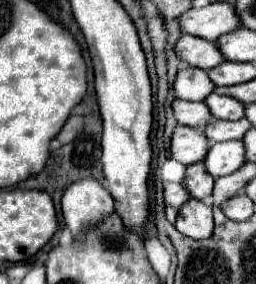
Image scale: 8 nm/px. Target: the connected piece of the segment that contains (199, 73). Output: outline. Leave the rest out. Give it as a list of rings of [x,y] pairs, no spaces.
[[[181,68],[173,84],[175,96],[181,100],[205,100],[213,88],[207,72],[199,68]]]

